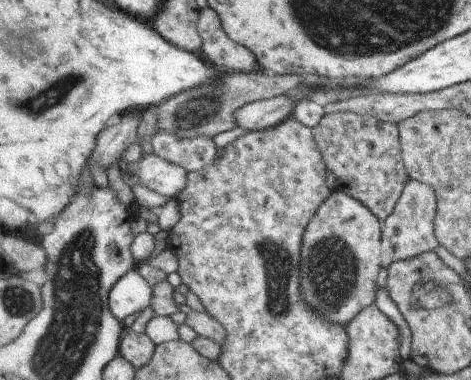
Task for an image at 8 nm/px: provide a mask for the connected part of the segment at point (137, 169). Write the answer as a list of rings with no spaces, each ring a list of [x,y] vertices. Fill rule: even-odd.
[[[154,149],[151,153],[143,154],[137,162],[130,163],[129,171],[129,175],[124,176],[121,174],[129,188],[130,184],[138,183],[169,198],[174,198],[179,193],[182,193],[189,183],[190,172],[182,164],[172,163],[169,159],[158,155]]]

